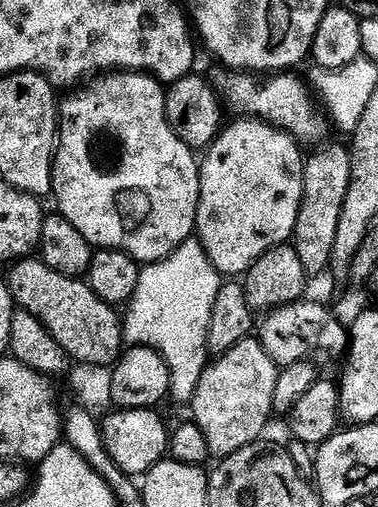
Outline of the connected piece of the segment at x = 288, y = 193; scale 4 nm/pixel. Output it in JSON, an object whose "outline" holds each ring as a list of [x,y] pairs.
{"outline":[[[240,118],[239,123],[235,123],[226,128],[225,134],[222,136],[221,143],[224,143],[227,148],[222,151],[219,145],[210,148],[207,163],[202,164],[201,174],[203,176],[203,190],[209,196],[211,195],[211,215],[216,219],[219,224],[215,227],[215,249],[213,251],[212,260],[216,266],[222,271],[222,274],[227,277],[239,277],[237,275],[250,272],[251,268],[263,255],[268,251],[272,251],[275,247],[282,247],[294,236],[295,227],[299,224],[300,215],[303,211],[304,205],[304,184],[305,184],[305,155],[302,155],[300,144],[293,138],[292,135],[287,134],[285,131],[280,131],[277,127],[272,127],[270,123],[261,123],[257,119],[244,119]]]}

